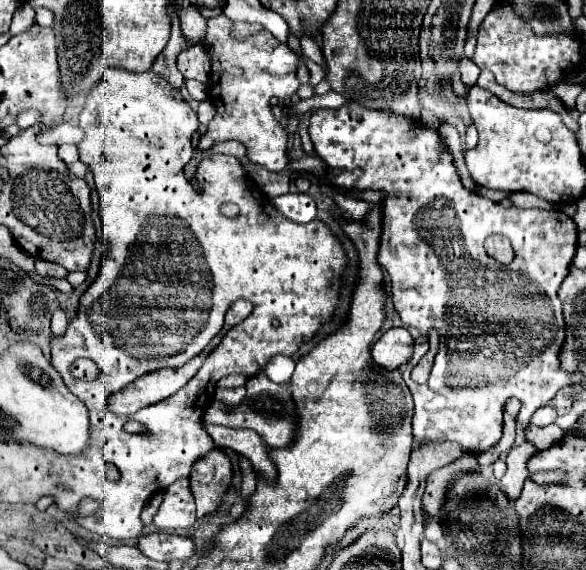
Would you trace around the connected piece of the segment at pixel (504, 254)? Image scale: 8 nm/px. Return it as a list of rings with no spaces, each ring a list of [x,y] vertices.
[[[501,235],[489,236],[484,244],[485,250],[491,258],[495,258],[499,264],[509,264],[513,260],[513,248],[511,242]]]

